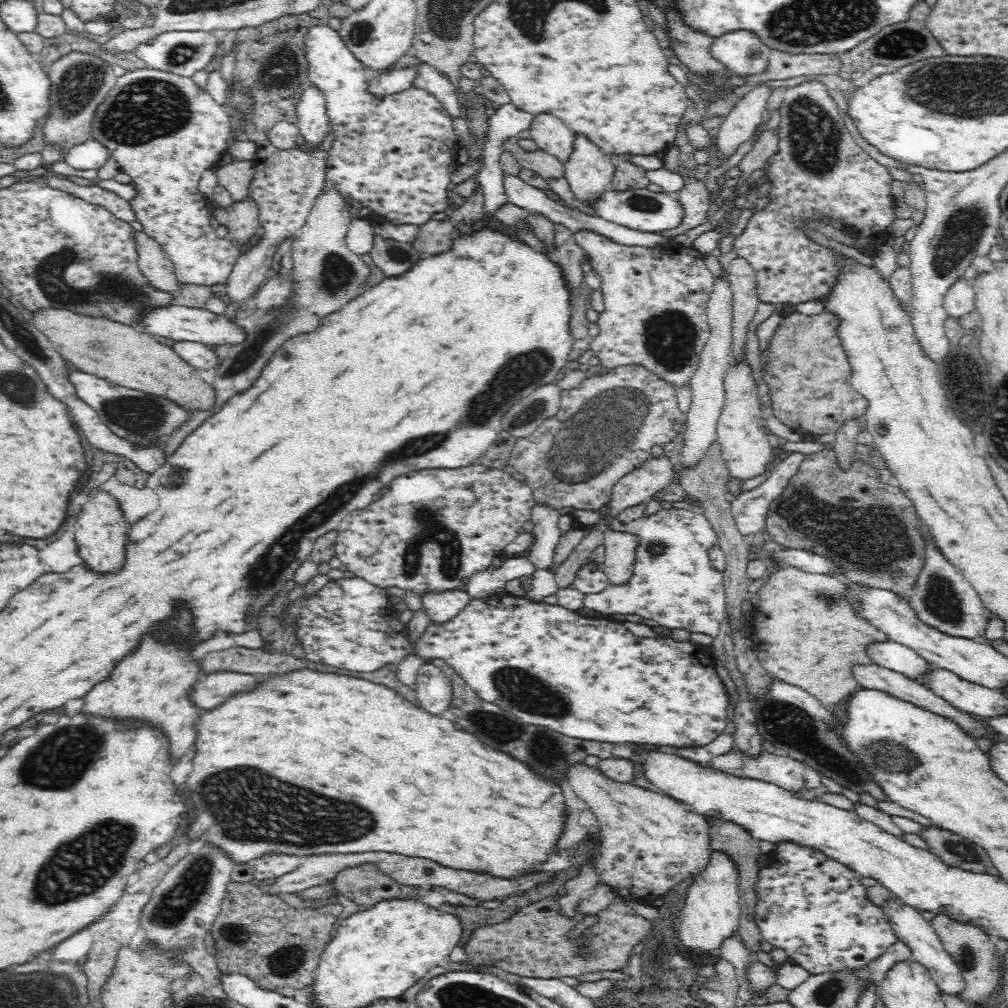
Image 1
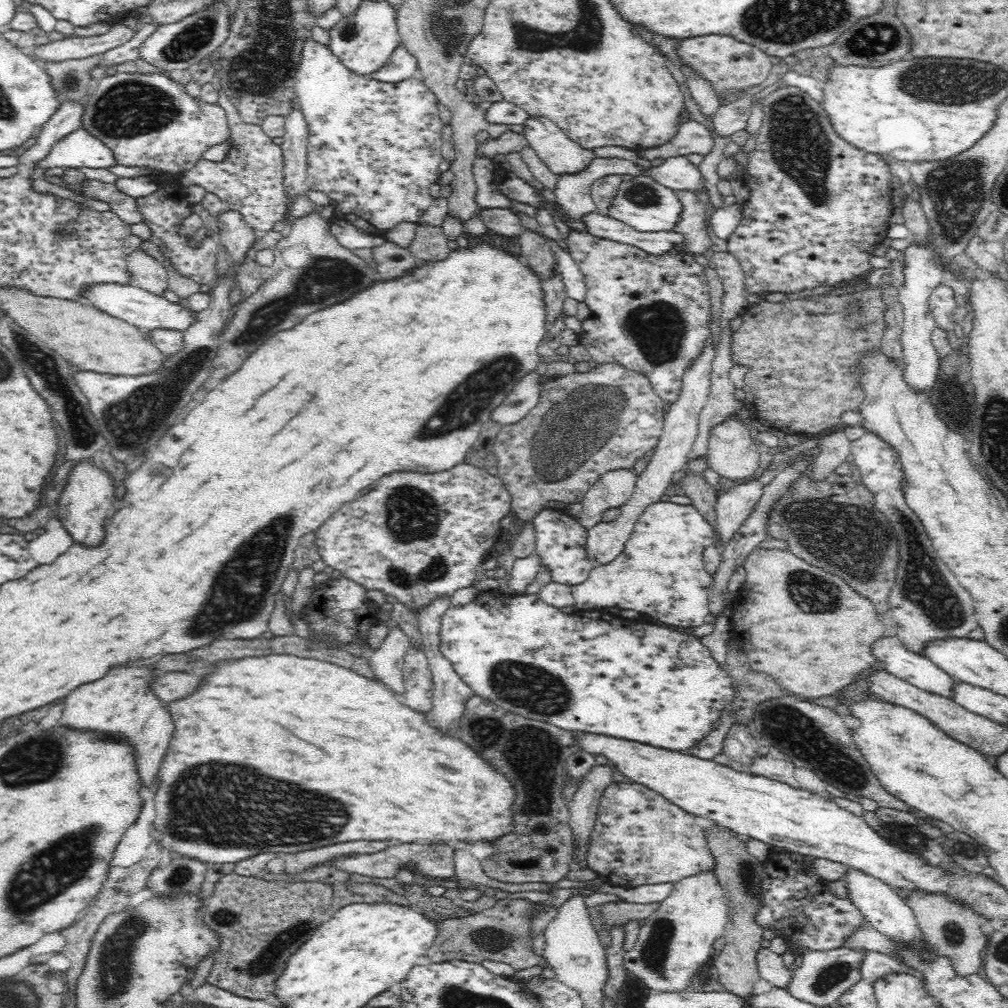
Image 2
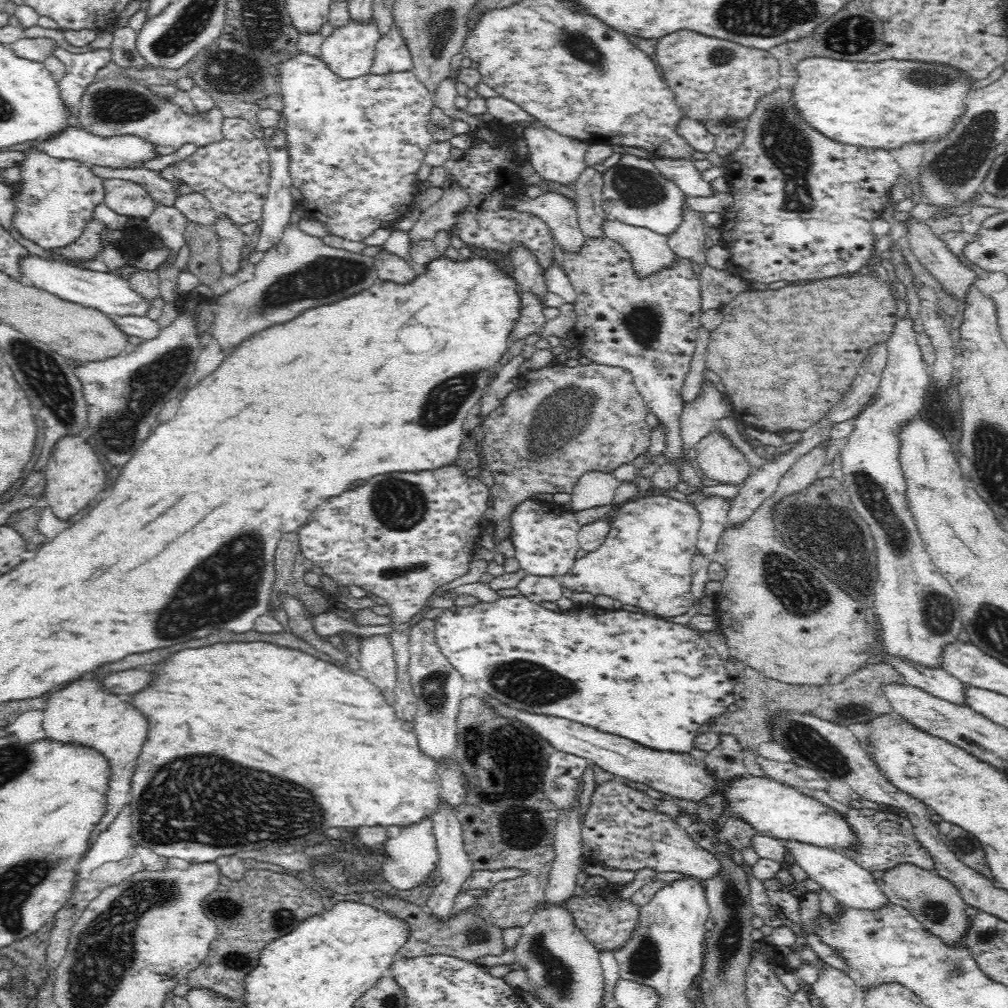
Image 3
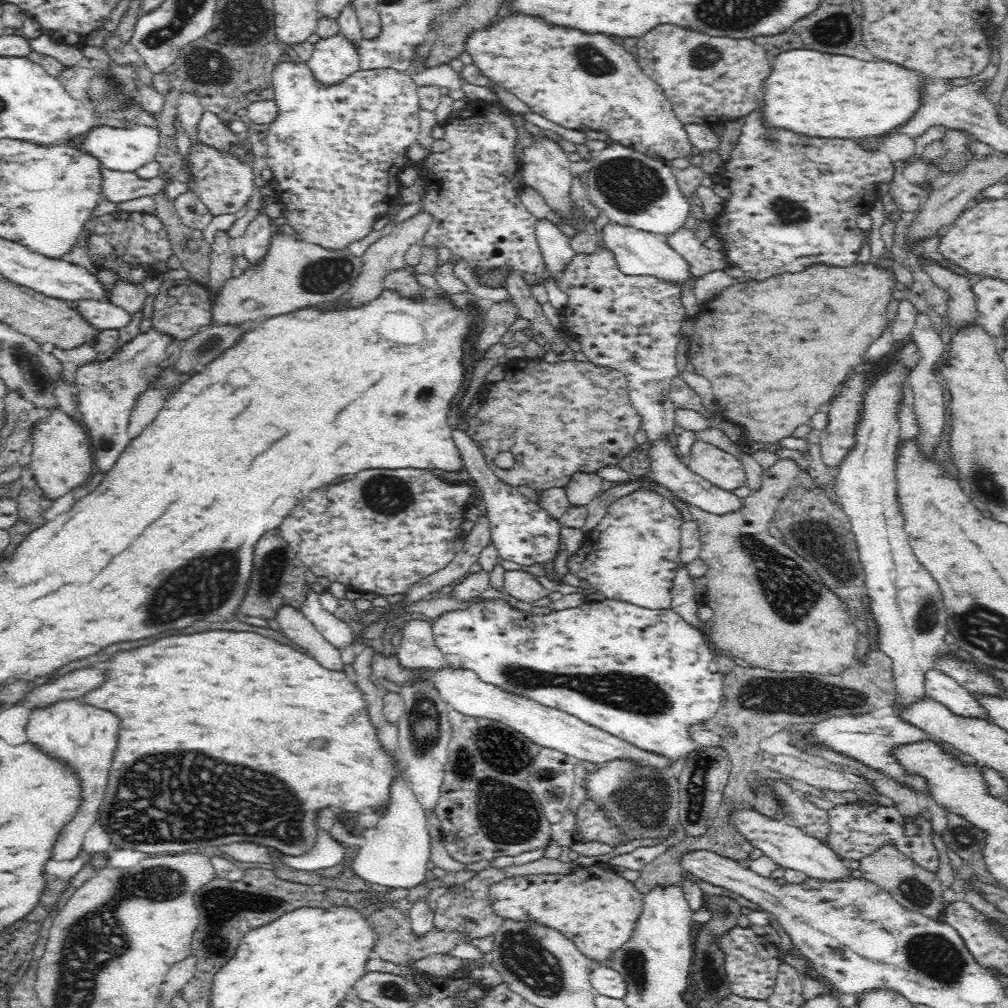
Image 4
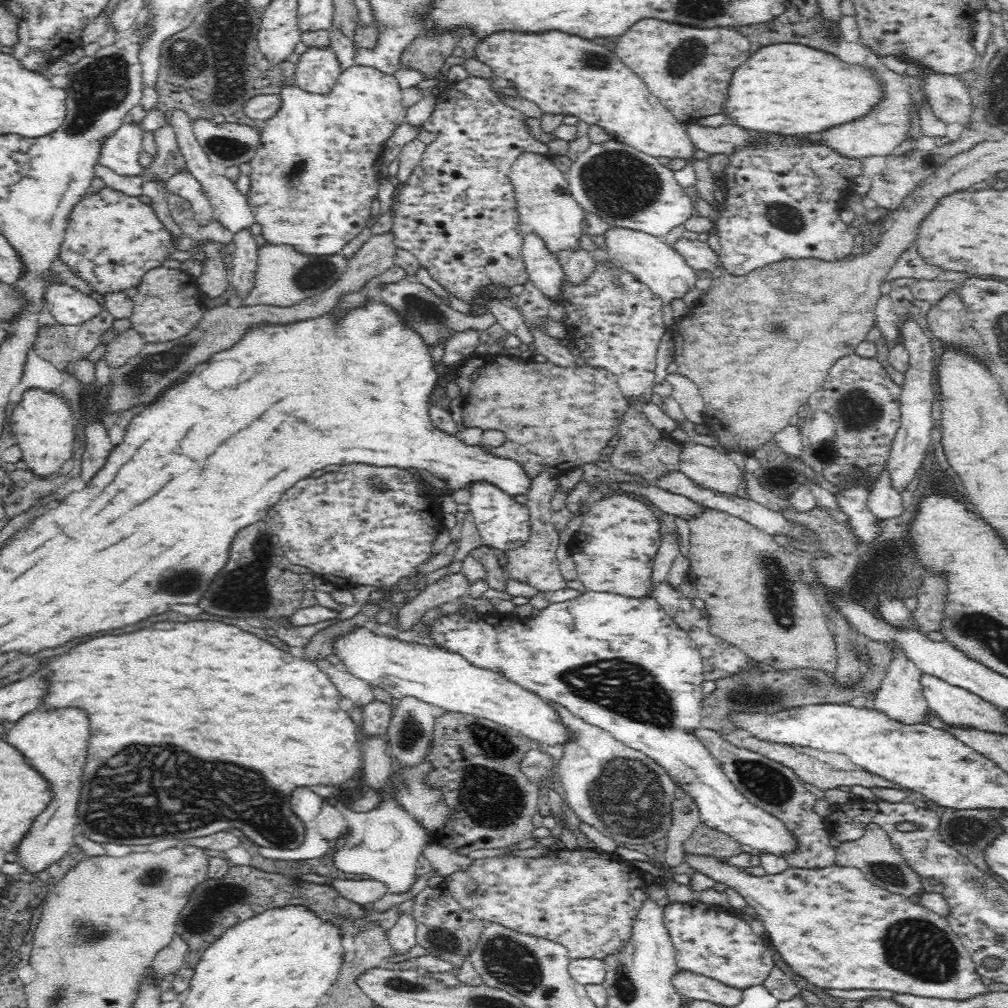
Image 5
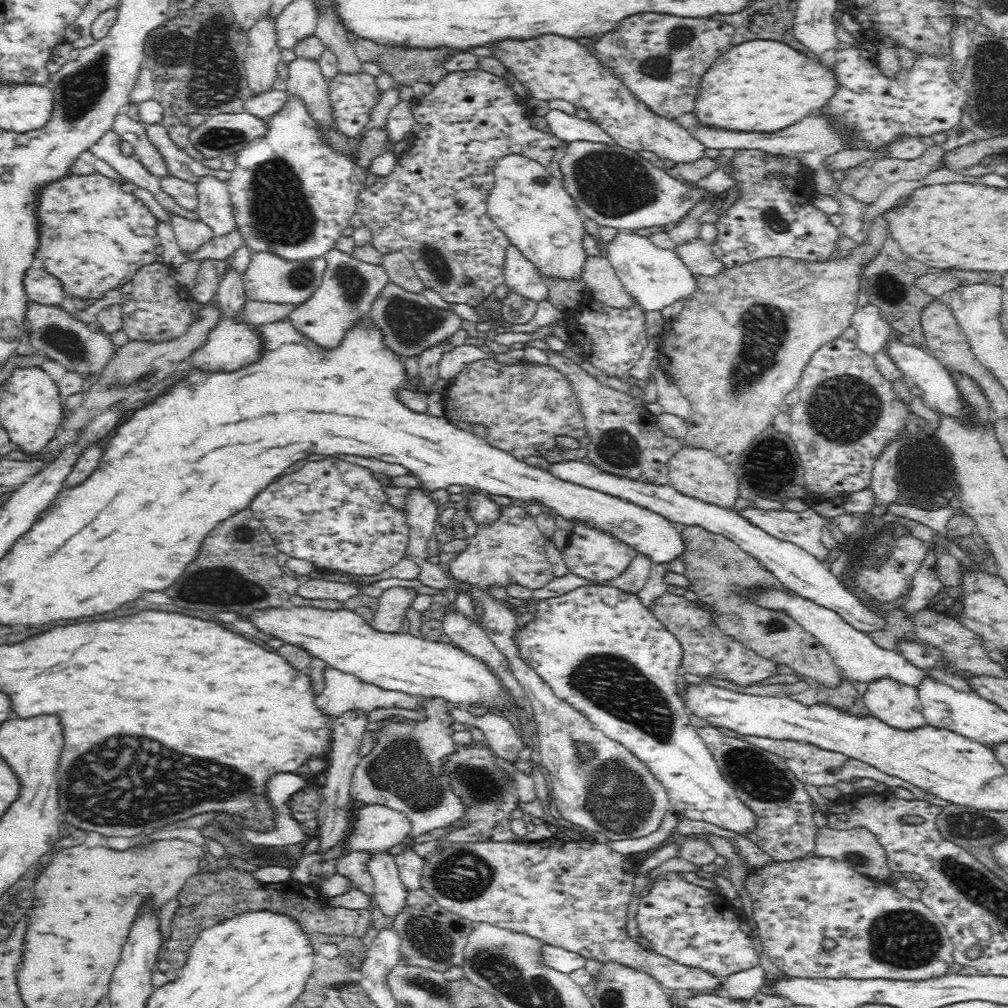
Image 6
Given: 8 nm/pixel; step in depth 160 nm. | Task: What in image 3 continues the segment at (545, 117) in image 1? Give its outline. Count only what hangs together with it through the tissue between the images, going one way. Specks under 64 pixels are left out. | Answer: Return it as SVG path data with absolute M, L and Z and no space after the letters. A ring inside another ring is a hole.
M531 124L531 126L524 128L522 136L528 146L528 161L542 180L556 182L556 184L571 188L576 178L586 168L584 156L589 145L587 141L560 134L544 124Z

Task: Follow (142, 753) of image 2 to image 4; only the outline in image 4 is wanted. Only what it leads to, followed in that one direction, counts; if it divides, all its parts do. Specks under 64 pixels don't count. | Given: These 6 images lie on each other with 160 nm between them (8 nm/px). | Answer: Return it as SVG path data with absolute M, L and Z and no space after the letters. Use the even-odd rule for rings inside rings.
M79 699L60 700L44 708L33 709L29 714L24 734L28 743L33 744L40 753L50 757L63 767L70 768L80 786L80 804L74 816L58 830L54 838L50 858L54 860L72 860L77 858L83 848L84 833L97 822L96 810L102 800L106 784L106 772L110 766L110 754L114 750L116 720L110 712L104 712L89 704L82 704Z

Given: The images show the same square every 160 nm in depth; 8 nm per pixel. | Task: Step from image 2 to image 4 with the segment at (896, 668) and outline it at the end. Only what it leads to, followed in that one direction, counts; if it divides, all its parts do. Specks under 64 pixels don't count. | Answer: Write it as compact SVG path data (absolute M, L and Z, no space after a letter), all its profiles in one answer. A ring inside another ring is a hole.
M936 668L925 672L925 691L930 700L944 704L956 716L992 721L990 713L975 694Z

